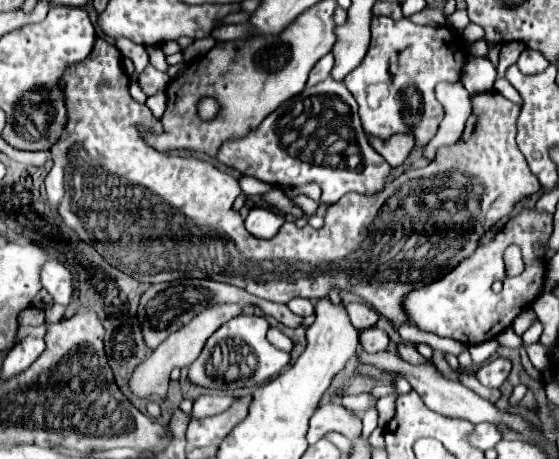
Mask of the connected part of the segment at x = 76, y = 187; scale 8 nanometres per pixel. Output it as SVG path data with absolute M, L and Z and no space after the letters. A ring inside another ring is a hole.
M97 38L95 46L93 46L93 52L89 54L89 58L83 60L83 62L79 62L79 64L75 64L75 66L71 66L65 72L63 82L65 82L65 88L67 88L65 94L67 94L69 122L67 122L67 128L63 130L63 134L61 134L61 140L51 148L51 158L53 158L55 166L51 168L51 172L45 178L45 190L47 190L49 204L59 212L59 216L63 218L63 222L71 230L75 230L79 234L79 238L83 242L91 244L111 266L119 268L121 272L127 272L129 276L133 276L139 282L157 284L157 282L169 282L169 280L177 280L177 278L209 278L209 280L227 282L227 284L233 284L237 288L243 288L243 290L247 290L249 294L253 294L257 298L263 298L263 300L269 300L269 302L285 302L285 304L291 298L297 298L297 296L309 298L309 300L313 300L313 298L315 300L327 298L329 290L337 288L341 292L351 292L351 294L359 296L361 300L369 302L381 316L385 316L393 324L395 330L399 330L403 324L411 324L407 320L407 312L403 312L403 296L407 296L407 292L413 292L415 288L423 288L427 284L433 284L435 280L443 278L445 272L451 272L451 268L455 268L461 260L465 260L467 256L473 256L475 248L479 248L481 238L485 236L485 232L489 232L491 228L495 228L497 220L501 220L503 216L507 216L521 200L529 198L531 194L539 192L539 188L541 188L539 180L529 170L525 156L519 152L519 146L517 146L517 140L515 140L517 138L517 118L519 118L521 106L515 104L515 102L511 102L511 100L507 100L507 98L503 98L503 96L499 96L497 92L487 92L487 94L471 98L473 100L473 114L467 120L463 136L459 138L457 144L439 148L435 160L429 166L401 174L399 178L395 178L393 182L389 182L379 194L361 196L361 194L351 192L351 194L343 196L337 204L333 204L333 210L325 214L325 224L319 230L315 230L311 226L297 228L293 222L285 222L271 240L259 240L259 238L255 238L255 236L251 236L247 232L247 228L243 226L243 218L239 216L239 212L233 212L233 202L241 194L241 188L239 188L237 180L231 174L215 168L207 160L193 158L193 156L173 156L173 154L167 154L167 152L159 152L159 150L151 148L151 144L147 144L147 140L145 140L145 136L143 136L141 130L145 130L145 132L161 132L163 128L161 128L161 122L157 118L153 118L151 110L145 104L137 104L129 96L129 76L125 74L121 62L123 60L121 60L121 52L117 50L117 46L113 46L111 42L107 42L103 38ZM497 202L499 202L499 214L493 212L493 206Z

